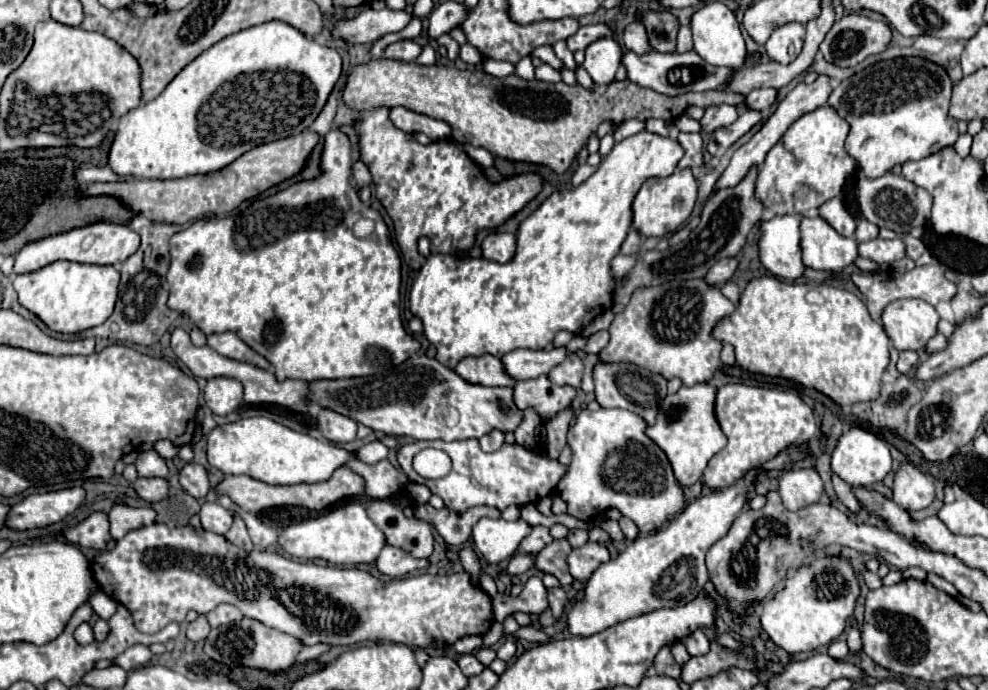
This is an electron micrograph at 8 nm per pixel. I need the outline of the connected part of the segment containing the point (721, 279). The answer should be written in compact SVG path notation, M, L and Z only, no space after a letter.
M723 258L723 260L719 260L709 272L707 272L707 282L709 284L713 284L713 286L719 286L719 284L725 284L725 282L729 282L731 280L731 276L733 276L733 272L737 270L737 258Z

